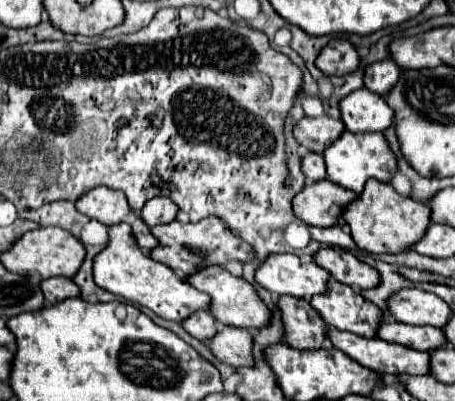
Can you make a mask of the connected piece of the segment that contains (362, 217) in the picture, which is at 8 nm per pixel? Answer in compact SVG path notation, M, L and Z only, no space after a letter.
M367 180L367 188L363 188L357 200L353 200L347 210L343 208L343 220L351 230L351 238L361 250L371 254L397 254L401 250L409 250L411 244L421 240L431 222L431 210L423 202L397 194L391 184Z

